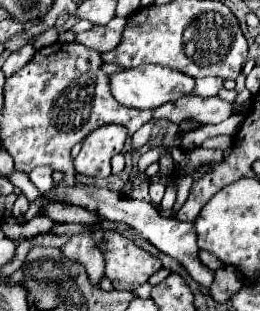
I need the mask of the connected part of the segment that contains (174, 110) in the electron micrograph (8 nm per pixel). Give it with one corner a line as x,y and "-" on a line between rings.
186,94
184,98
178,98
176,102
168,102
164,106
158,106
156,110
152,110
154,118
164,118
174,124
178,124
180,120
186,120
186,118
196,118
202,124
218,124
218,122
226,120
232,112
234,112
232,104
228,104
216,96
204,98
198,94

